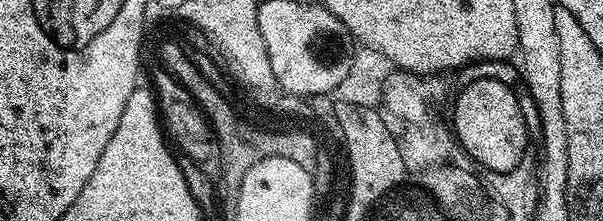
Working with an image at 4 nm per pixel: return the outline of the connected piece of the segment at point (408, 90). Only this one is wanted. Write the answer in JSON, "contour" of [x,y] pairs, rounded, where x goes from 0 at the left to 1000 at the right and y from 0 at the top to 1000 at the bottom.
{"contour":[[[655,308],[633,389],[633,416],[638,421],[633,534],[638,534],[638,570],[658,643],[658,670],[665,674],[665,706],[677,747],[685,751],[690,724],[695,724],[697,756],[701,760],[733,747],[756,729],[756,706],[763,701],[760,629],[746,575],[740,575],[730,543],[730,502],[721,489],[721,471],[735,443],[735,407],[741,385],[733,348],[723,339],[678,330],[677,317]]]}

